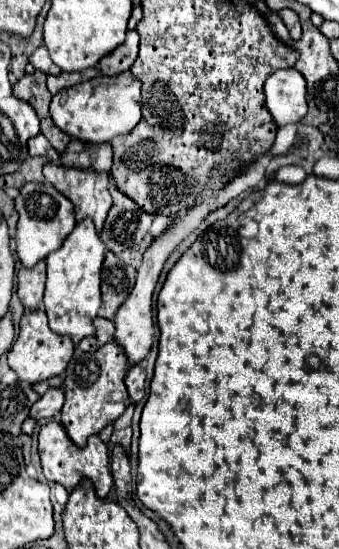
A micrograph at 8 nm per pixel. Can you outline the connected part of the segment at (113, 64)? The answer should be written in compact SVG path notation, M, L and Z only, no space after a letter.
M127 31L127 39L123 41L123 45L119 45L115 51L111 51L107 57L103 57L103 61L99 61L101 73L117 75L117 73L131 69L131 65L137 59L137 51L139 51L139 35L137 35L137 31Z

